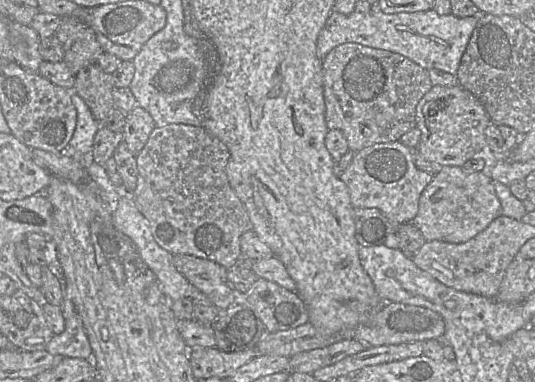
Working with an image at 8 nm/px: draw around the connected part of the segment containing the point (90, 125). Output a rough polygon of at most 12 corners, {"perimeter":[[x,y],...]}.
{"perimeter":[[73,91],[77,123],[60,153],[89,159],[101,123]]}

